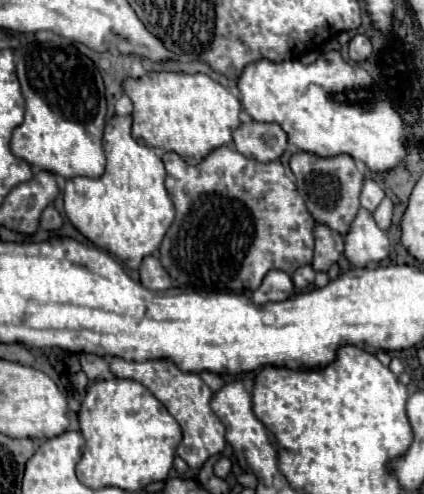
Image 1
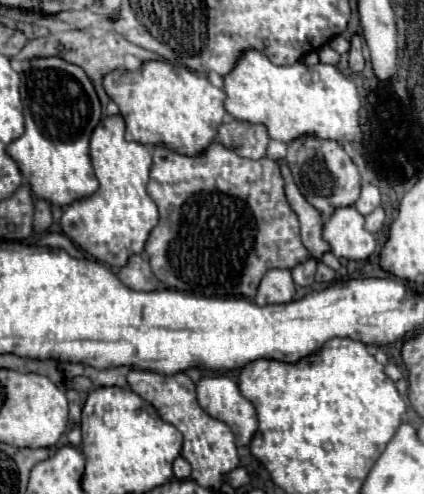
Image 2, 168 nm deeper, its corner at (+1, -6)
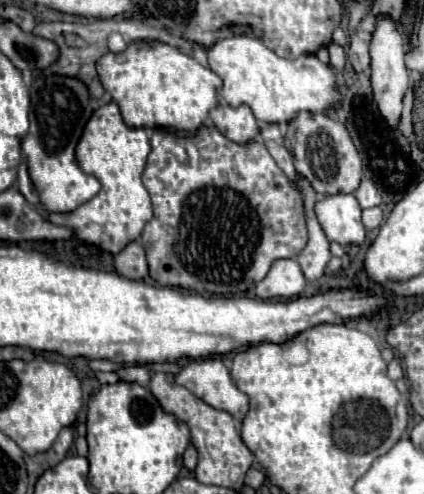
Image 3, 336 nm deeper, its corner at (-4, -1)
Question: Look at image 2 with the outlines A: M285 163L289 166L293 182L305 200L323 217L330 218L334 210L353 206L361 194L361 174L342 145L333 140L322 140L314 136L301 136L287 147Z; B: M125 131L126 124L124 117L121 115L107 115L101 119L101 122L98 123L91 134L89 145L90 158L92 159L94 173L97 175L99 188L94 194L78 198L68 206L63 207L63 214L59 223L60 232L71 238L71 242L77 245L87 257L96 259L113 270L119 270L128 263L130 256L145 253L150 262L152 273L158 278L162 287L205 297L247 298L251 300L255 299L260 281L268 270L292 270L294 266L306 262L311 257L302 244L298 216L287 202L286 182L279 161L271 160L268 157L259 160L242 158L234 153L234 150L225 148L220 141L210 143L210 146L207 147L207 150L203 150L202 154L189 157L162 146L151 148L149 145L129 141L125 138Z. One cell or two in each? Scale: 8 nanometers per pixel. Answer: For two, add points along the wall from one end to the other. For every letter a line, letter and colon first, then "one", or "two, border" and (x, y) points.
A: one
B: two, border (152, 148), (152, 160), (146, 190), (157, 207), (159, 218), (145, 241), (145, 252)

